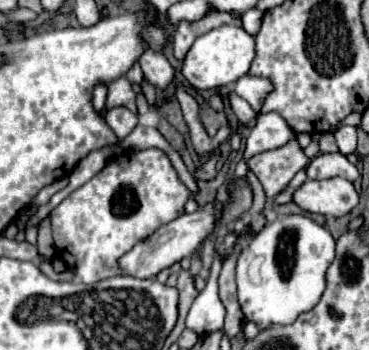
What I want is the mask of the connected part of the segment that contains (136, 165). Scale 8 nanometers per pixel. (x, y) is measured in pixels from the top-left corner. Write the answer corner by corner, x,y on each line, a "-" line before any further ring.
148,148
140,152
122,152
118,156
108,158
108,164
86,184
76,188
68,198
64,198
52,210
52,232
56,256
66,262
66,266
76,274
76,278
84,284
94,284
98,280
120,274
116,268
116,260
126,254
134,244
146,240
154,234
162,224
172,222
184,212
184,204
190,198
190,190
180,182
174,166
168,156
158,148

